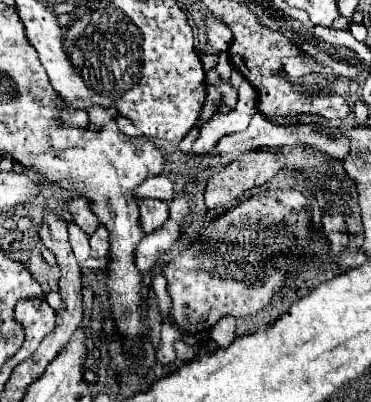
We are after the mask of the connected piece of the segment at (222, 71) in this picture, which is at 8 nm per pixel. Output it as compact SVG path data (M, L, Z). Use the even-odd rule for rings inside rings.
M223 52L219 55L216 71L218 71L218 75L220 75L220 81L222 81L222 83L228 83L228 81L230 81L232 61L230 61L228 52Z

